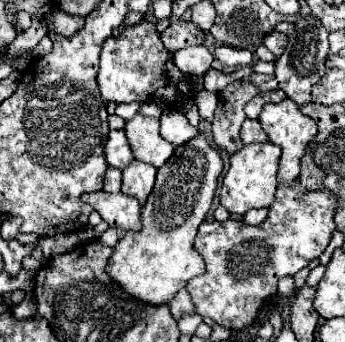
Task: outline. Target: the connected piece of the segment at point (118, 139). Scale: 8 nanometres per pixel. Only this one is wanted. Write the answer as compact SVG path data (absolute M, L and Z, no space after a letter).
M110 130L108 142L104 146L104 158L108 166L118 170L124 170L134 160L134 154L130 152L130 146L126 144L126 134L122 130Z

